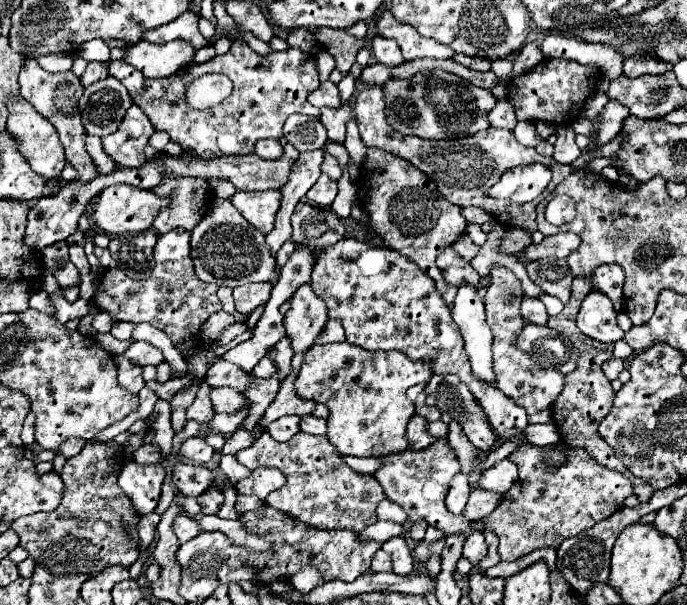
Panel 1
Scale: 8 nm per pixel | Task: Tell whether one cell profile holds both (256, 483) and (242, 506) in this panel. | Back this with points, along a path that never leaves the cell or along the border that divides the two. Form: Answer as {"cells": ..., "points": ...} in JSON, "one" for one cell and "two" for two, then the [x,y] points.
{"cells":"two","points":[[238,494],[256,496],[257,498],[259,498],[259,500],[265,501]]}

